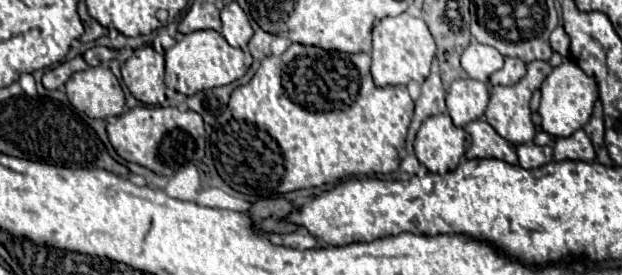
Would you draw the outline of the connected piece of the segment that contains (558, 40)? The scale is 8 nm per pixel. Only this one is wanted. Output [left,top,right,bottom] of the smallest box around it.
[549,25,570,57]

